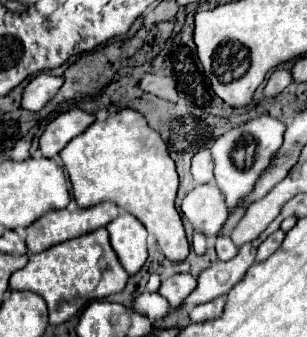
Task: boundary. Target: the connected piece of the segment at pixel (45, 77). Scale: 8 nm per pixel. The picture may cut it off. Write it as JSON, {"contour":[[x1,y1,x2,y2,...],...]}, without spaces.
{"contour":[[41,72,25,86,21,108,29,112,39,112,57,94,61,86,63,86,63,76,51,76,49,72]]}

